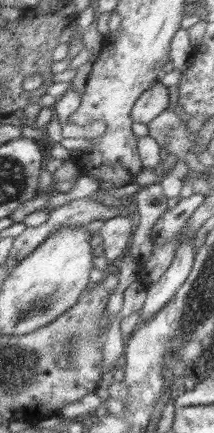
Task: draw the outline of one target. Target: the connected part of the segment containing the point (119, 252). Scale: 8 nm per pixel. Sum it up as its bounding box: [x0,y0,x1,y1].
[96,215,136,265]

